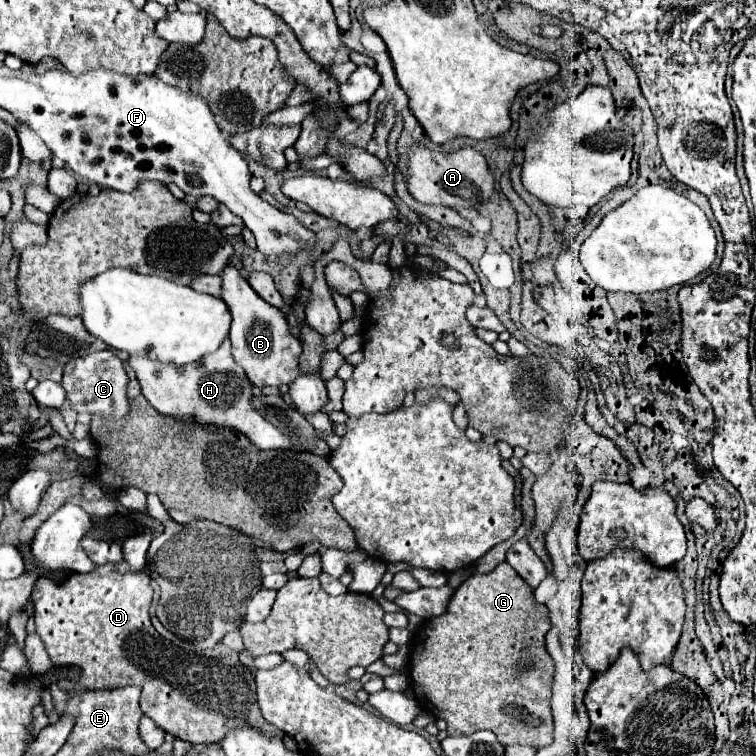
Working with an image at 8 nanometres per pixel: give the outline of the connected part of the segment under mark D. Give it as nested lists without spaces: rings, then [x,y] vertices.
[[[124,560],[118,564],[96,566],[88,574],[72,572],[64,582],[54,582],[46,576],[40,576],[32,588],[32,602],[36,632],[42,638],[54,666],[76,666],[80,670],[78,684],[86,690],[140,686],[142,712],[176,738],[188,740],[192,744],[214,744],[220,742],[230,730],[242,726],[258,728],[266,736],[276,736],[282,732],[262,718],[256,702],[254,676],[236,658],[226,656],[216,658],[216,662],[202,656],[198,658],[196,654],[188,654],[170,644],[154,630],[148,616],[152,602],[150,576],[142,570],[132,572]]]

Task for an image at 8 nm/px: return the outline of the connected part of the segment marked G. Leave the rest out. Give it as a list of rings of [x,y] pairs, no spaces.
[[[502,562],[488,574],[472,574],[454,592],[454,596],[448,604],[448,610],[444,614],[436,616],[436,618],[430,618],[410,640],[412,642],[412,652],[410,652],[410,660],[408,660],[408,674],[410,674],[410,680],[412,680],[412,690],[416,694],[416,700],[420,702],[420,706],[432,710],[436,718],[446,720],[448,736],[462,736],[462,734],[472,734],[472,732],[478,732],[478,730],[492,730],[498,736],[500,744],[504,744],[504,746],[522,744],[522,746],[532,746],[536,750],[548,746],[552,742],[552,732],[554,732],[552,710],[550,710],[550,696],[552,696],[550,686],[552,686],[552,678],[554,678],[554,660],[546,652],[544,636],[550,628],[552,628],[552,624],[550,624],[548,608],[534,600],[532,588],[528,588],[528,584],[516,574],[516,570],[512,566]]]

